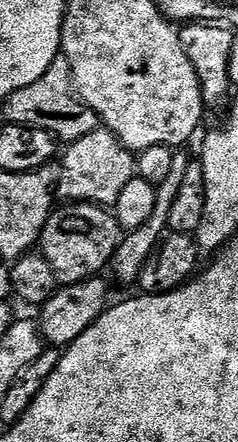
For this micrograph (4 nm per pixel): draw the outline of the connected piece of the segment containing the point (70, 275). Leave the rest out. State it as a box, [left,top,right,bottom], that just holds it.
[38,202,122,285]

